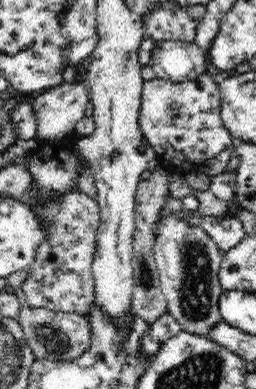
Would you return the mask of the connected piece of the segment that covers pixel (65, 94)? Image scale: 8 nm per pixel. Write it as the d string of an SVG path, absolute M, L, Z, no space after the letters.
M81 82L62 83L28 103L34 117L34 139L52 142L73 134L76 123L89 113L88 91Z

